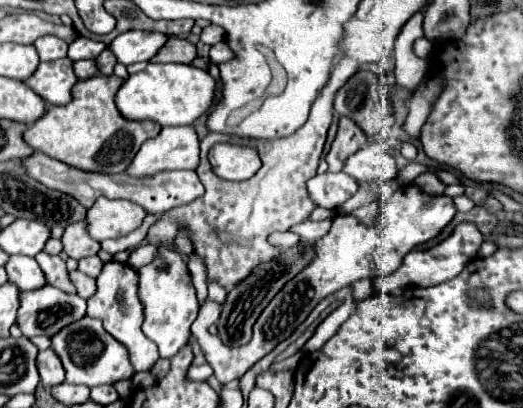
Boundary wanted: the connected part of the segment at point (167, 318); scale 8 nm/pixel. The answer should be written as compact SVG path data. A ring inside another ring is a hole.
M165 244L157 246L157 256L147 266L137 270L139 274L139 300L143 304L143 332L159 346L161 358L171 358L185 342L191 338L191 324L197 318L199 302L195 294L195 286L191 280L191 272L187 268L187 260L181 252L167 248Z

